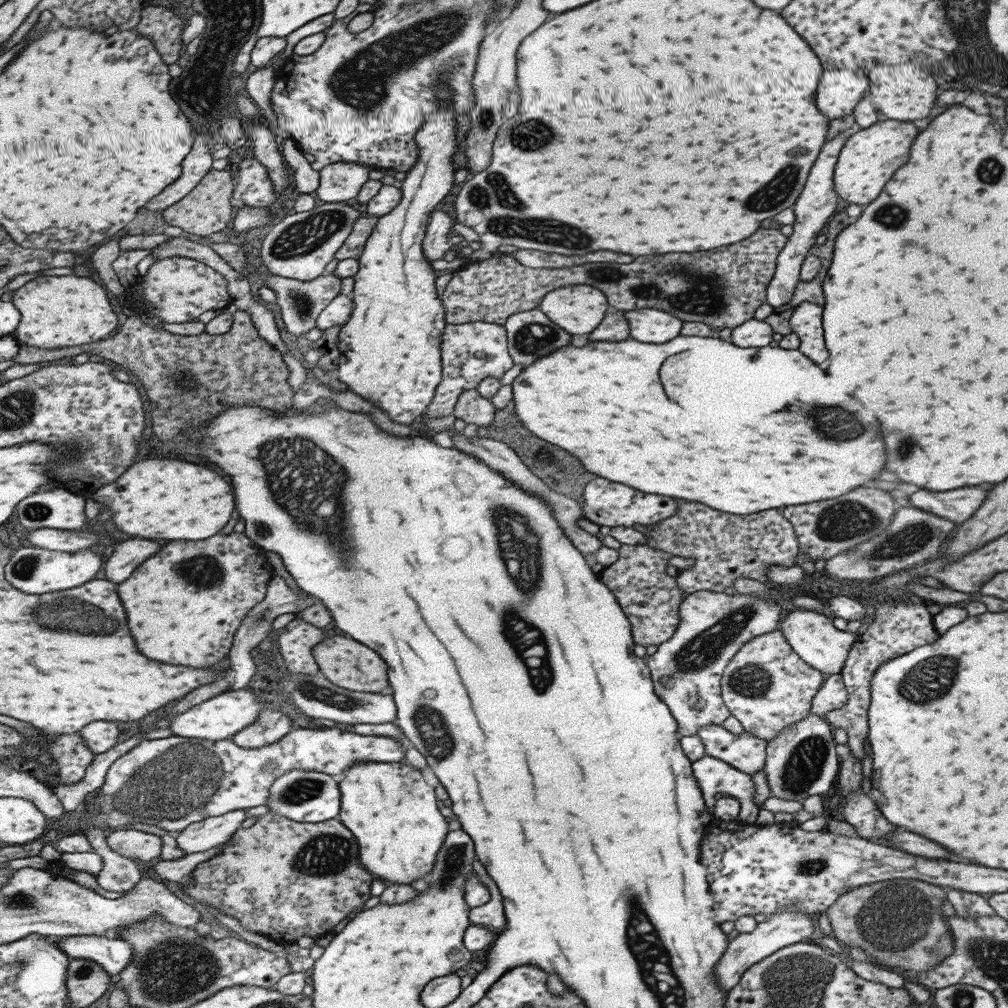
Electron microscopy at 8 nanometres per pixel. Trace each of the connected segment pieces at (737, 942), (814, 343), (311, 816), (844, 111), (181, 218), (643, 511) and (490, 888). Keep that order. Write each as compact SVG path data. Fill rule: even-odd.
M781 909L776 913L766 915L766 919L763 922L756 923L752 931L747 932L747 934L739 934L731 942L728 942L725 953L721 955L713 967L713 978L716 978L716 983L727 994L727 991L737 984L741 974L745 973L748 967L785 946L806 941L814 933L814 924L813 916L806 915L797 909Z
M802 302L795 307L788 320L792 332L799 339L798 349L818 365L827 358L822 329L822 306Z
M290 770L273 783L266 806L272 814L280 814L295 822L325 822L339 818L342 809L342 792L340 783L330 774L308 770Z
M863 70L822 71L815 106L827 118L847 116L863 98L869 83L867 72Z
M211 169L209 174L203 178L203 182L199 183L199 186L196 186L177 204L166 208L161 216L164 217L168 225L178 226L186 234L196 234L203 237L221 232L231 224L231 220L234 220L233 214L235 212L233 212L231 196L236 188L233 181L234 178L231 178L231 172L228 169Z
M595 478L585 486L583 492L582 516L593 524L614 528L615 526L632 527L634 524L649 526L657 524L659 520L669 518L675 514L677 502L673 498L661 498L657 494L641 494L639 490L633 490L629 486L621 486L617 482L605 480L605 478Z
M477 860L477 870L473 871L477 879L481 881L481 884L487 888L489 900L485 904L475 906L472 910L469 910L469 919L473 921L474 925L493 926L493 928L501 930L504 927L505 918L503 918L503 907L501 906L499 890L495 882L489 878L485 868L479 864L479 860Z

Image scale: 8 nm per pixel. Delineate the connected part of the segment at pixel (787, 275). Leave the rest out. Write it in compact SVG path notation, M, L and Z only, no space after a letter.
M846 130L842 133L837 133L833 139L829 139L829 142L823 144L817 160L813 162L813 166L811 166L811 170L809 170L807 182L805 182L799 198L797 198L795 204L791 206L794 212L794 221L793 224L791 224L792 232L776 256L774 273L766 286L765 303L769 304L772 308L789 302L795 285L800 281L800 264L807 256L808 250L815 245L815 237L823 232L824 224L828 221L828 218L840 207L843 207L844 203L832 187L833 164L836 163L835 160L837 160L838 152L851 132L852 131Z

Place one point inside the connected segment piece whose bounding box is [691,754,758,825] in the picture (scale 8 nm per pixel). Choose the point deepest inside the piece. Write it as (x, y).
(713, 776)

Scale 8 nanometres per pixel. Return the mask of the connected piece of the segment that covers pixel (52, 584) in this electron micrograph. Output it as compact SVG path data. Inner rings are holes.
M22 547L16 549L15 554L6 566L6 578L19 591L31 595L45 595L63 590L75 589L92 581L103 568L103 554L93 552L93 548L81 552L59 552L41 547Z

